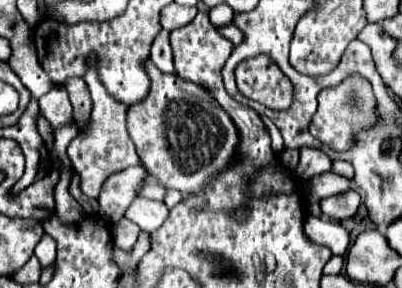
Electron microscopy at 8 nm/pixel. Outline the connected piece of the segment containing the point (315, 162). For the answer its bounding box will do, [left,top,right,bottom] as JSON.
[295,148,332,183]

